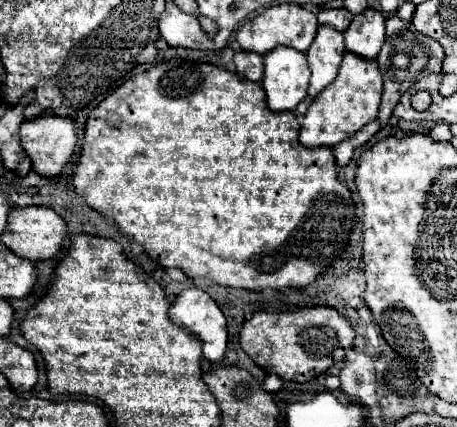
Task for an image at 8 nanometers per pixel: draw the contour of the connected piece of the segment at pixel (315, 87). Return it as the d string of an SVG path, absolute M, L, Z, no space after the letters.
M319 26L319 32L307 50L307 62L311 68L311 80L307 94L315 98L323 88L327 88L339 72L343 54L345 54L345 44L341 40L341 32L333 32L333 28Z

